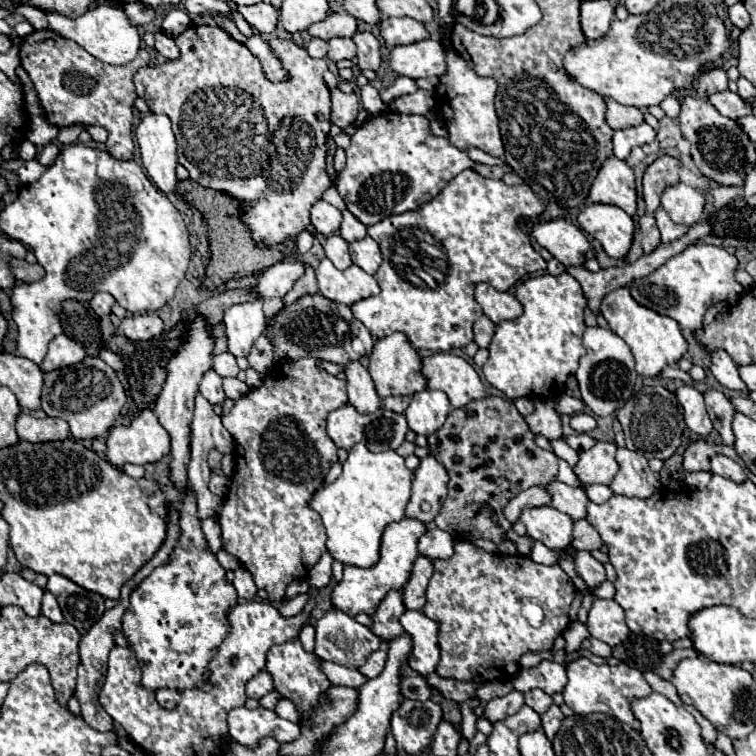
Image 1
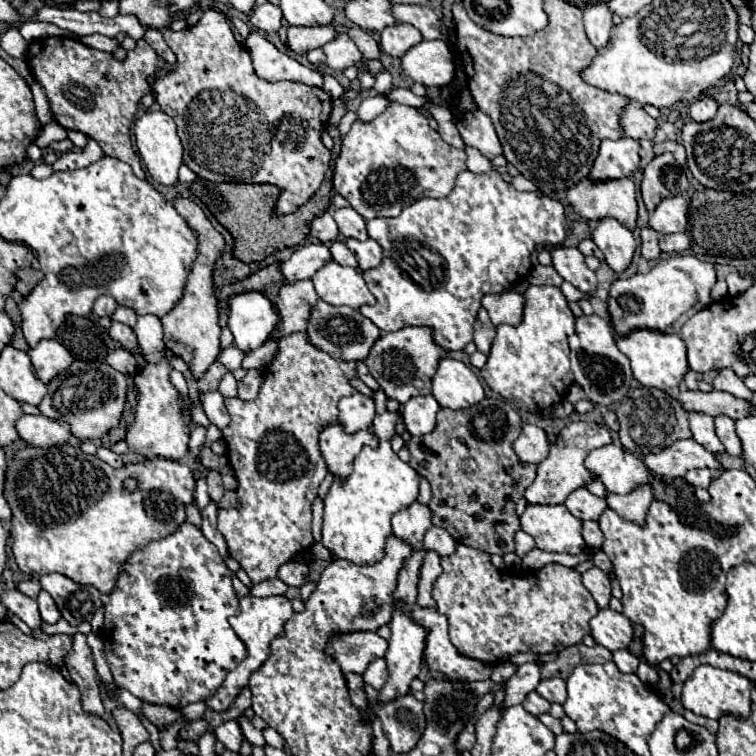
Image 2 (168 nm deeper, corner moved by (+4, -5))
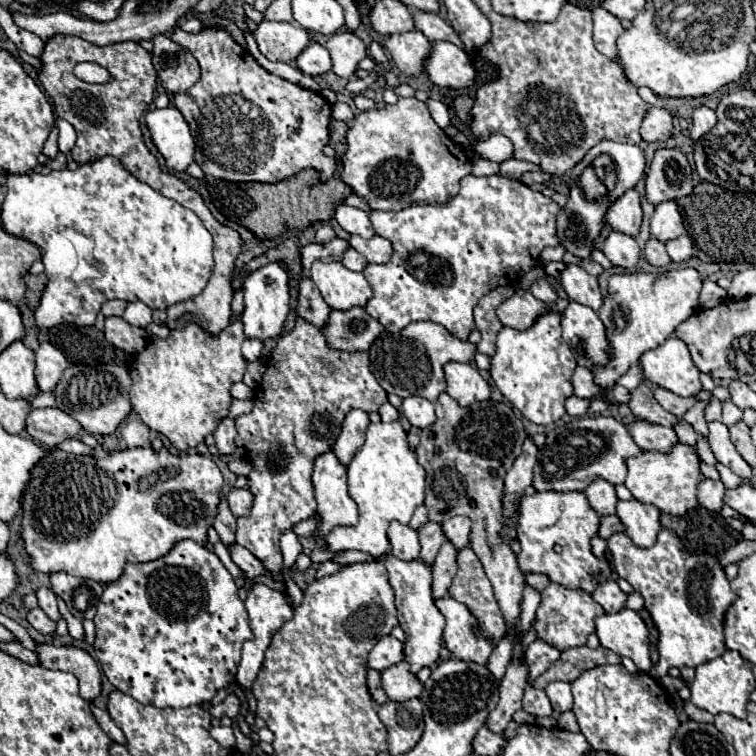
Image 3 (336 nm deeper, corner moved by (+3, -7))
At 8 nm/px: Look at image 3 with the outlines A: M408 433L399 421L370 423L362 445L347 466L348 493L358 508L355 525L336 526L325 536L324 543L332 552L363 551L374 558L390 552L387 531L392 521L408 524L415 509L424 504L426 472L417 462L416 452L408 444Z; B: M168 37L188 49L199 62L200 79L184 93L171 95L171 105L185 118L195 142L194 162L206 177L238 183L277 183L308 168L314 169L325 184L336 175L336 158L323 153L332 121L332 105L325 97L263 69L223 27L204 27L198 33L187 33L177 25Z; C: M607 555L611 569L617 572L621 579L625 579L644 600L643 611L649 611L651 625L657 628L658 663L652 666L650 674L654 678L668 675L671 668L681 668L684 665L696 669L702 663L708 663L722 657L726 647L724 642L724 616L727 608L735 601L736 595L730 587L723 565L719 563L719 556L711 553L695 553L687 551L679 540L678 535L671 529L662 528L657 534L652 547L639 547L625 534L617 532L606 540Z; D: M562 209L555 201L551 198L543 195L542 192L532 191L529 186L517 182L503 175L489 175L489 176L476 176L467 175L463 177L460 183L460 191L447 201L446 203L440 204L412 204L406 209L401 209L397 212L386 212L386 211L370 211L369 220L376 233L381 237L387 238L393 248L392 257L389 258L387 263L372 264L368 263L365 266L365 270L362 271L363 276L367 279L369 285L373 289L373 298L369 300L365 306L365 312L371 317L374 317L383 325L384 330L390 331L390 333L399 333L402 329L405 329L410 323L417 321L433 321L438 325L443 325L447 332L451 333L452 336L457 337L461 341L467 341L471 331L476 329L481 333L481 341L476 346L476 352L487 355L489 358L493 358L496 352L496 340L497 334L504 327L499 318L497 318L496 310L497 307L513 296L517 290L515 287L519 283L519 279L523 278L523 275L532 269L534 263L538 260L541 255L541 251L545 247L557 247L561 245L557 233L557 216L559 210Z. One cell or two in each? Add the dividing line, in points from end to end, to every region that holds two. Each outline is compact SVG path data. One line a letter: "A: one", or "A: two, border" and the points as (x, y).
A: one
B: one
C: one
D: two, border (513, 286), (499, 285), (487, 292), (474, 305), (473, 321), (476, 328)

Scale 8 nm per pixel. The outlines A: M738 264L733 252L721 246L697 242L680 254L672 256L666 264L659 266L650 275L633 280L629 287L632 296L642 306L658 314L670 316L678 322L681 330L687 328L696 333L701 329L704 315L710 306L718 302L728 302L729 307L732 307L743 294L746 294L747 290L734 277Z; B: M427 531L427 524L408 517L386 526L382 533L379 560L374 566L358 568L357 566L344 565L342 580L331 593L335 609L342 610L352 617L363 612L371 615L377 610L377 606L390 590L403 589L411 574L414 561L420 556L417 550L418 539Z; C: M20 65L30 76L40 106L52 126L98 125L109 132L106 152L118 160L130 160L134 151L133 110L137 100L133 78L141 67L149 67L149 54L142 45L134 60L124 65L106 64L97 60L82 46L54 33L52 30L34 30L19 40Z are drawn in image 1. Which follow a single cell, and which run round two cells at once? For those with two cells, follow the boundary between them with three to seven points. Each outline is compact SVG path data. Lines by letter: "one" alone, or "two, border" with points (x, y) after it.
A: one
B: one
C: one

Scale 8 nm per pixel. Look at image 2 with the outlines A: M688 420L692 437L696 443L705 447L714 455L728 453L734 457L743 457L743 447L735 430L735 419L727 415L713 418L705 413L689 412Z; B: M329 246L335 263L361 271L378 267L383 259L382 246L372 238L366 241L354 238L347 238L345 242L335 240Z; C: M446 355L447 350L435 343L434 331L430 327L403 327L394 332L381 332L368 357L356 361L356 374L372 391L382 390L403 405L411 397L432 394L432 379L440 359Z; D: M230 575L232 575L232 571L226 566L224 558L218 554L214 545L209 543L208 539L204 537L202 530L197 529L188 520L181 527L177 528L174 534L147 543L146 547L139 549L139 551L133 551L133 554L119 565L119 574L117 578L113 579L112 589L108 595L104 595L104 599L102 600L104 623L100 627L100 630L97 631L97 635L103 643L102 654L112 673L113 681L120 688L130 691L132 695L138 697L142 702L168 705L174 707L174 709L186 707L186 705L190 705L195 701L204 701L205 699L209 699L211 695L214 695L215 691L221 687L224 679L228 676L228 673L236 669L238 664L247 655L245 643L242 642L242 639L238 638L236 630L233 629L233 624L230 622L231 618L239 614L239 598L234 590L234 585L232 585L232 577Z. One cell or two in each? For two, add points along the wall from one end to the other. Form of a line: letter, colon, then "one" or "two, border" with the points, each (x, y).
A: two, border (714, 418), (715, 432), (725, 451)
B: two, border (345, 242), (345, 246), (354, 255), (359, 268)
C: two, border (364, 361), (371, 376), (381, 389)
D: one

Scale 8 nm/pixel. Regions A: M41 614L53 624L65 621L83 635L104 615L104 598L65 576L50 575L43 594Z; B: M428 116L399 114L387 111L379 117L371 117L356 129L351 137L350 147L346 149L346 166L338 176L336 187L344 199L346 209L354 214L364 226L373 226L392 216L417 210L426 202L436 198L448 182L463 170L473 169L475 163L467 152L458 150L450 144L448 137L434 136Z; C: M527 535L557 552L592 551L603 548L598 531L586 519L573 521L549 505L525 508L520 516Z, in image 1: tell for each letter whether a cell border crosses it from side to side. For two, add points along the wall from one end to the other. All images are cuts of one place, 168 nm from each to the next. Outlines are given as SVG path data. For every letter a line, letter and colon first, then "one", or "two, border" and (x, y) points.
A: two, border (45, 591), (47, 590), (56, 600), (61, 616), (65, 620)
B: one
C: two, border (574, 521), (571, 541), (569, 543), (570, 549)

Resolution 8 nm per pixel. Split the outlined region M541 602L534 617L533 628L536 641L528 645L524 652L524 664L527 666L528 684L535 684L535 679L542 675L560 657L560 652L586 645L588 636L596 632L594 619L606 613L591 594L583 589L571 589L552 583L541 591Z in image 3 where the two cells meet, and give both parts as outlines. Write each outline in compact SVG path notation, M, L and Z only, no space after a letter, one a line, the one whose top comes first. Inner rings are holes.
M551 582L540 596L541 602L533 622L536 640L545 641L560 652L586 645L588 636L596 632L594 619L606 613L599 603L593 602L591 594L583 589L571 589Z
M536 640L528 645L524 652L524 664L527 666L528 684L535 684L535 679L542 675L560 657L560 651L551 648L545 641Z

